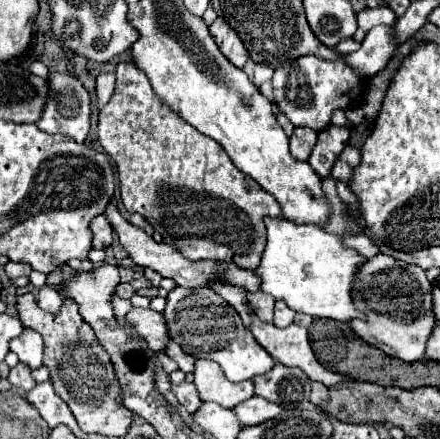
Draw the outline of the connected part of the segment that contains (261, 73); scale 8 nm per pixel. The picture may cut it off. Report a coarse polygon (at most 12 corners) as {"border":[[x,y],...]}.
{"border":[[255,64],[255,84],[261,86],[273,76],[273,68]]}

